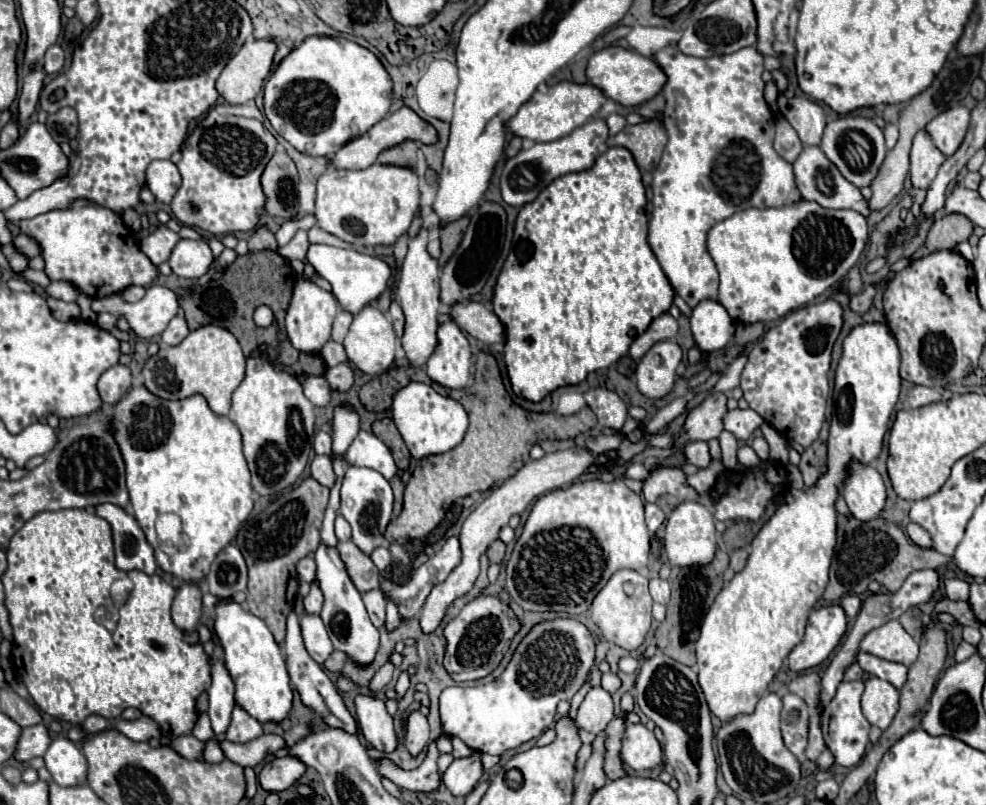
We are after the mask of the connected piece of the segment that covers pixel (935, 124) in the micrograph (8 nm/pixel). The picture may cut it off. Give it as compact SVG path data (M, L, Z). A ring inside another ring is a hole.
M957 106L933 118L933 122L929 122L925 132L945 156L951 156L961 146L967 128L969 128L969 110Z

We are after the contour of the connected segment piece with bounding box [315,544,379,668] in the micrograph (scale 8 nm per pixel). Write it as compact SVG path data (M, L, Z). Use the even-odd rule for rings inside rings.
M321 544L315 552L315 562L317 562L317 576L315 578L319 580L319 586L325 594L325 604L323 604L323 610L321 610L321 618L325 622L329 638L331 638L335 650L345 652L349 660L353 660L359 668L365 668L375 660L375 654L379 650L379 630L371 624L371 620L365 612L361 594L353 586L337 550Z

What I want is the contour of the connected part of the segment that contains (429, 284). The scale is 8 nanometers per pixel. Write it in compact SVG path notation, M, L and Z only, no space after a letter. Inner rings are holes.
M421 228L419 234L409 240L409 252L405 256L401 276L399 276L399 288L397 288L399 304L401 304L405 320L407 320L401 344L407 352L407 358L415 366L425 364L429 354L433 352L433 346L437 344L437 336L435 336L437 326L439 326L437 312L441 306L441 300L439 300L439 262L427 252L427 242L429 242L427 228Z

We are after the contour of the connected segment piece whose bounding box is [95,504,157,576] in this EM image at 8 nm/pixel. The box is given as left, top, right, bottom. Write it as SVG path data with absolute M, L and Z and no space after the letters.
M101 504L95 508L95 514L105 518L113 528L115 542L115 566L119 570L131 572L141 570L149 576L157 572L157 562L153 548L147 544L145 534L131 512L125 512L113 504Z

